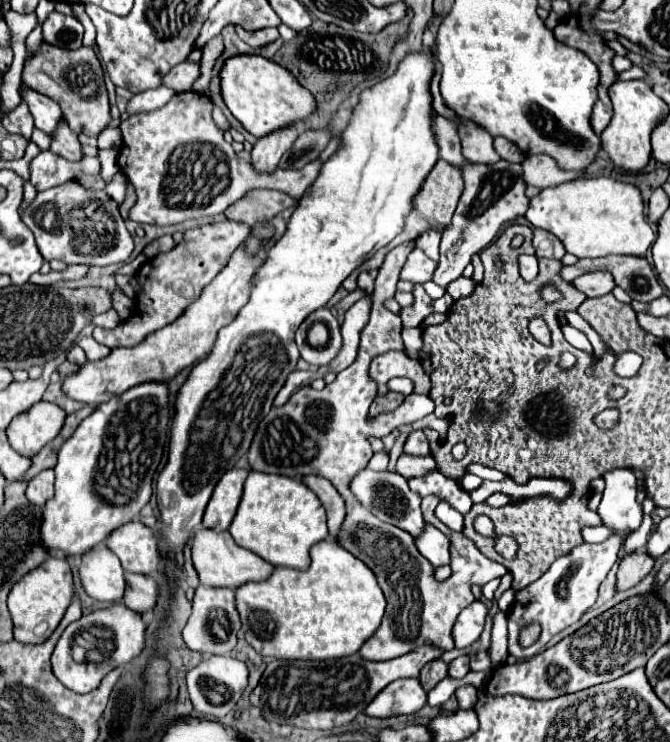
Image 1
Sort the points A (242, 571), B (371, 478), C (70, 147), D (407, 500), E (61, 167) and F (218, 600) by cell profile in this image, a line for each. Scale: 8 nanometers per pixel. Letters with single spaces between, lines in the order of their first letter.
A
B D
C
E
F

